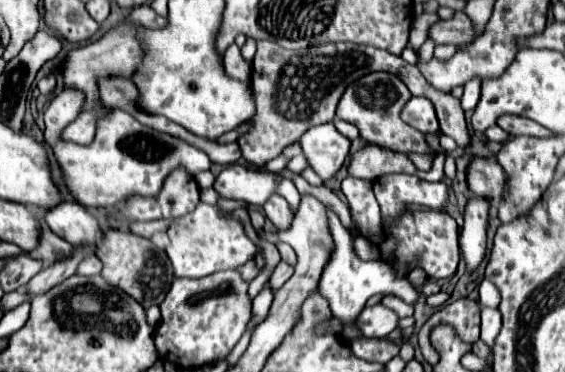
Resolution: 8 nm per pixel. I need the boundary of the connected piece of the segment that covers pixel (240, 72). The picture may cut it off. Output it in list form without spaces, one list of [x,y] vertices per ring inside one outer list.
[[[232,43],[226,53],[224,53],[224,67],[226,67],[226,73],[230,77],[236,77],[236,79],[250,79],[250,71],[252,71],[252,63],[246,61],[240,53],[240,47],[236,43]]]

